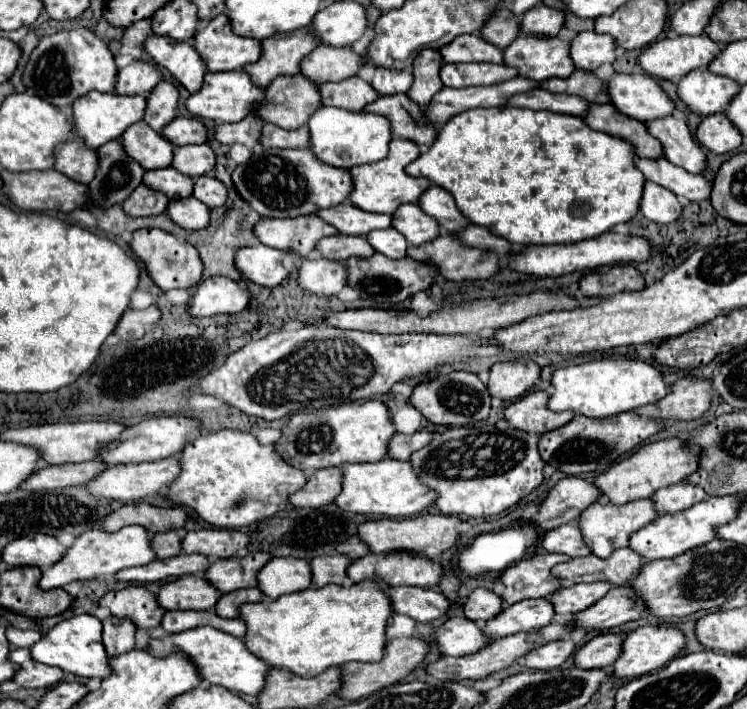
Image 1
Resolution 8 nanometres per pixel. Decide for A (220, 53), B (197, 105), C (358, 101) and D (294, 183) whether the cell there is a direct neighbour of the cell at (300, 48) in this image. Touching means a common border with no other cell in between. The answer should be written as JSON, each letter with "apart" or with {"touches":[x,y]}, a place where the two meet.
{"A":{"touches":[260,55]},"B":{"touches":[251,79]},"C":"apart","D":"apart"}

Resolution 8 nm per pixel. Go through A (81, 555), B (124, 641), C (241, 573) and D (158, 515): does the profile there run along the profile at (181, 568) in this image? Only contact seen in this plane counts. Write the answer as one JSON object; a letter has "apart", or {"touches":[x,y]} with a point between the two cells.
{"A":{"touches":[134,565]},"B":"apart","C":{"touches":[206,567]},"D":"apart"}

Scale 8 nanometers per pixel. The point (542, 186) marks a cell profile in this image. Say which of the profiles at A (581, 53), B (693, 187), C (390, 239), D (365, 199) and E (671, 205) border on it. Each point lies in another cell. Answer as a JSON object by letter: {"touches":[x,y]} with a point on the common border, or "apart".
{"A":"apart","B":{"touches":[640,170]},"C":"apart","D":{"touches":[414,175]},"E":{"touches":[641,197]}}

